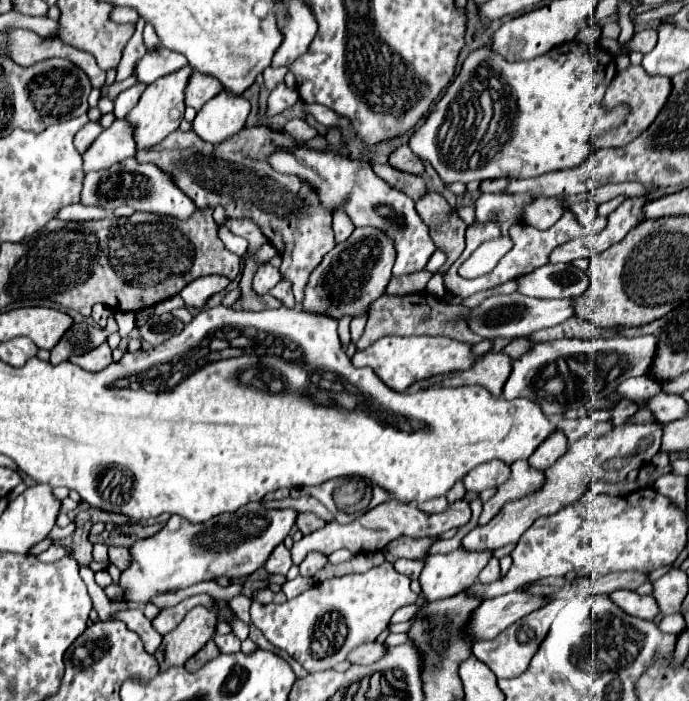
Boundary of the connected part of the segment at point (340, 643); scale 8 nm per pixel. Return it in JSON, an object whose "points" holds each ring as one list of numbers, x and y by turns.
{"points":[[384,561,366,573,326,579,282,605,262,605,254,601,250,615,264,637,292,655,306,671,326,671,346,661,350,651,358,645,376,641,388,627,394,611,414,603,416,597,418,595,410,589,410,577,398,573,390,561]]}

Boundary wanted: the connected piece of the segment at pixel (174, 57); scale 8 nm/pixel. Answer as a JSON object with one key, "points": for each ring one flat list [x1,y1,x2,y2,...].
{"points":[[160,47,158,51,148,51,134,67,134,75,140,83,152,83,164,75,170,75,174,71,180,71,188,65,188,59,178,55,176,51]]}

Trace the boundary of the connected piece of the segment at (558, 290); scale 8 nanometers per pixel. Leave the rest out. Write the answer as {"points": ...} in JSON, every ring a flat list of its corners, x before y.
{"points":[[542,265,530,275,518,277,518,293,540,297,540,299,562,299,578,297,590,285,588,275,574,265]]}

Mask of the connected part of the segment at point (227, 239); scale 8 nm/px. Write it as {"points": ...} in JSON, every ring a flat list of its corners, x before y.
{"points":[[220,227,218,229,218,237,222,239,222,243,232,251,232,253,236,253,236,255,244,255,244,251,246,251,246,247,248,247,248,243,246,243,246,239,242,239,242,237,238,237,238,235,234,235,230,229,226,229,226,227]]}

